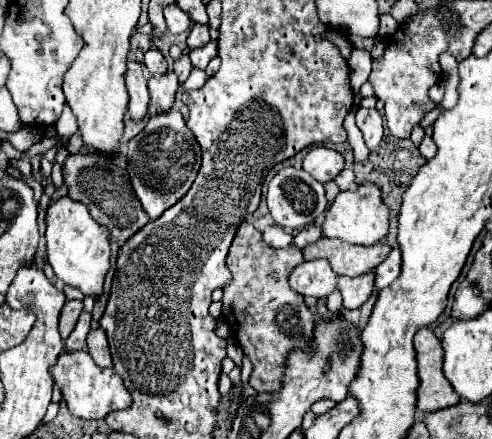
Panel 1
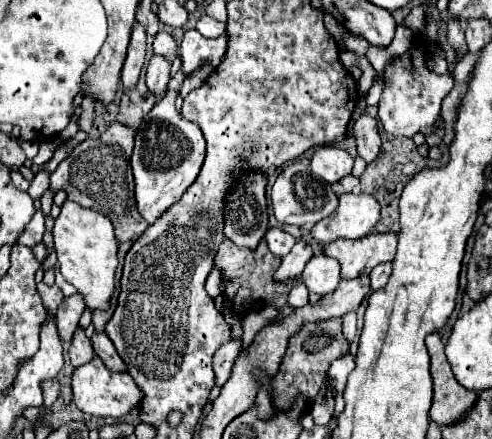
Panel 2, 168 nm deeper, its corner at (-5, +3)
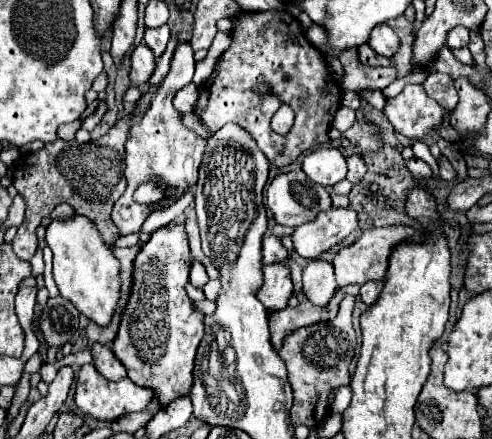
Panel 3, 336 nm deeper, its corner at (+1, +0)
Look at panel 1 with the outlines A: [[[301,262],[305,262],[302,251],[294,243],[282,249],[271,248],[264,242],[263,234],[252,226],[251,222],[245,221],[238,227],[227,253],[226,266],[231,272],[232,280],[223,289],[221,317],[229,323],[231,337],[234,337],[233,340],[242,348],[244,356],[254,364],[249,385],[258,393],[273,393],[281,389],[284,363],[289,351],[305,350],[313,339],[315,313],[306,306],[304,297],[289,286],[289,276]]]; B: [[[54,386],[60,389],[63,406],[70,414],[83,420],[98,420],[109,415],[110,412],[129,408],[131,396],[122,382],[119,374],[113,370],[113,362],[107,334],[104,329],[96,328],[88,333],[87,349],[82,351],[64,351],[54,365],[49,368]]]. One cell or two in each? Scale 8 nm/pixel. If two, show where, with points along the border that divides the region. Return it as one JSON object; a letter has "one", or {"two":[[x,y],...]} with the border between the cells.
{"A":"one","B":{"two":[[87,349],[87,353],[99,365],[102,367],[112,367]]}}

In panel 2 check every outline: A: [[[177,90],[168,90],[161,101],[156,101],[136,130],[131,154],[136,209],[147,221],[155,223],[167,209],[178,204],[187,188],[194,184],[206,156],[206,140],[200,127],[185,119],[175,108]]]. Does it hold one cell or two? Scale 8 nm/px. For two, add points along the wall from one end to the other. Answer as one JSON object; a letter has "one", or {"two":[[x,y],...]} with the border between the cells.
{"A":"one"}

